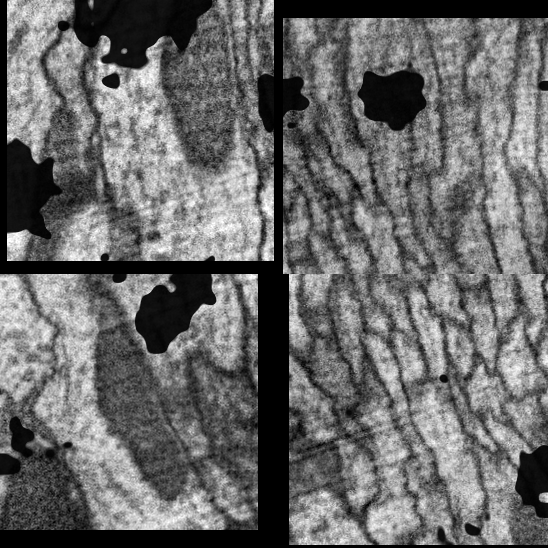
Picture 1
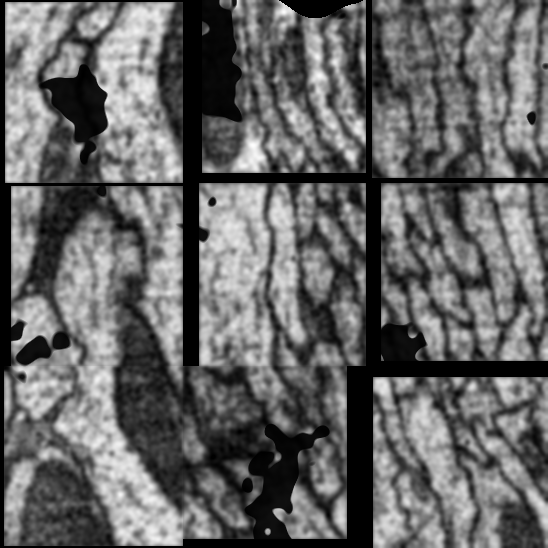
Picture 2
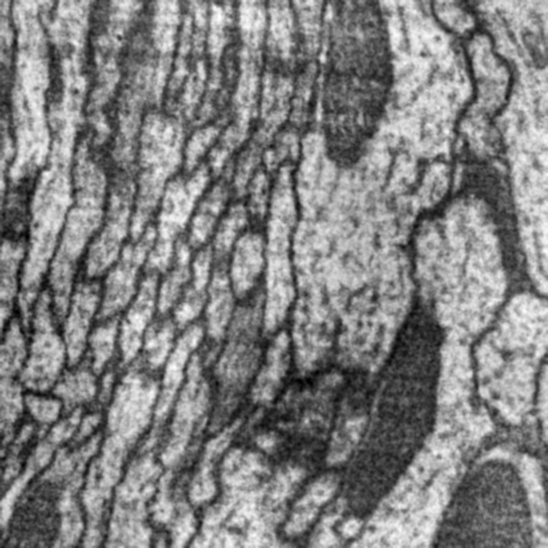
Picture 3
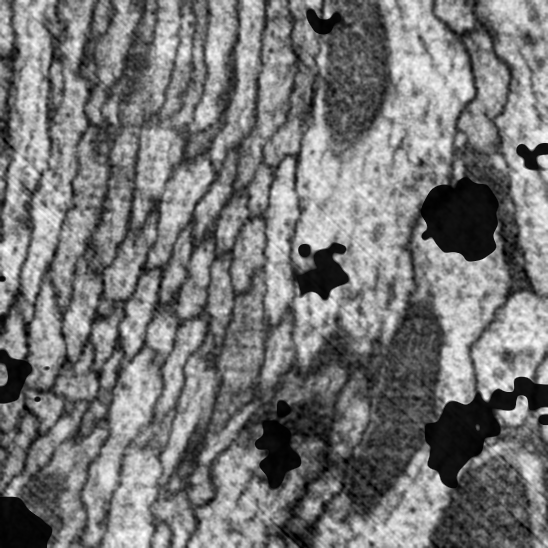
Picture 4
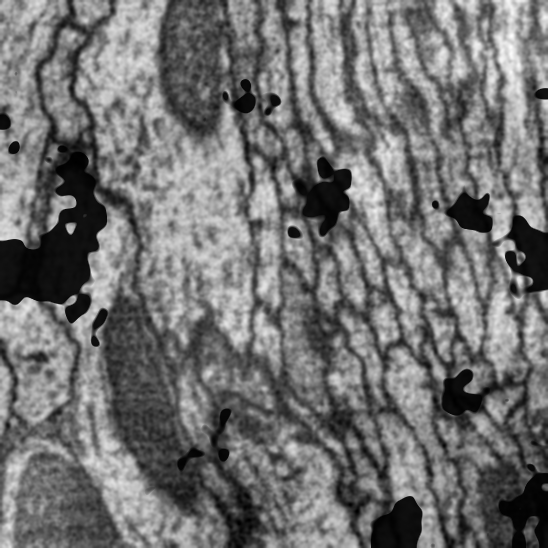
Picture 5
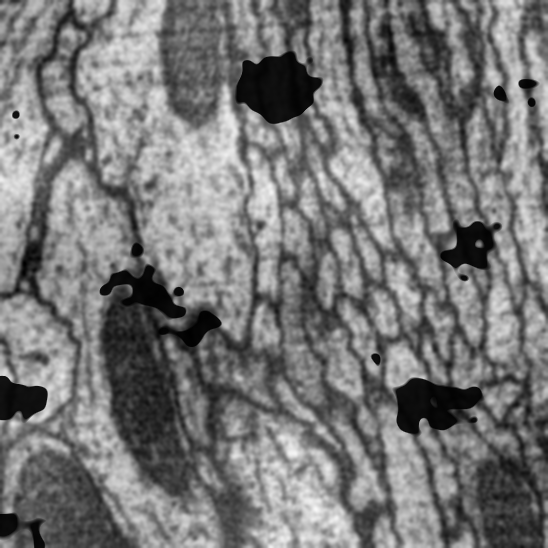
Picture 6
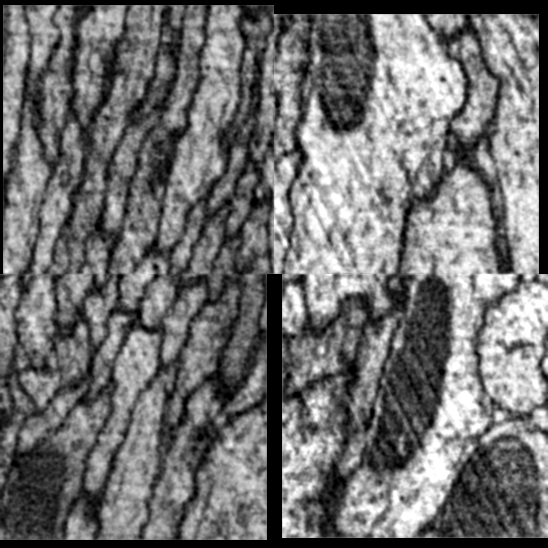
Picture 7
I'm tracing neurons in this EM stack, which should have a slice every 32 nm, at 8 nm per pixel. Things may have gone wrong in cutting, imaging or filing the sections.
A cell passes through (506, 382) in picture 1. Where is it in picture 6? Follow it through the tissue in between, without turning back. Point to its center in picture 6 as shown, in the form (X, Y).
(503, 345)

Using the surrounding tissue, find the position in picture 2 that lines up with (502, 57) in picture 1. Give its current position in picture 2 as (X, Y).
(500, 34)

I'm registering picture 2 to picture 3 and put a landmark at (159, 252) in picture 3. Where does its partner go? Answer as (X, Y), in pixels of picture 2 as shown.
(404, 247)

